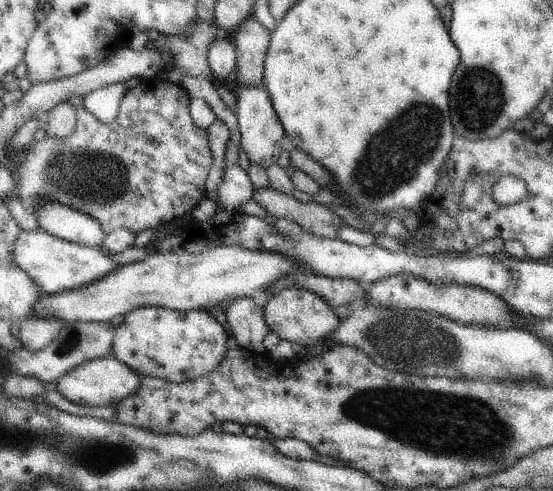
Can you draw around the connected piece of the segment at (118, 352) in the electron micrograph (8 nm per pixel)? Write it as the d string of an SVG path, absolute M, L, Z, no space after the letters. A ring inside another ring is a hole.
M151 306L136 309L124 317L122 325L116 329L111 355L141 377L161 378L174 384L182 384L206 376L218 368L229 351L227 339L227 331L206 310L180 312Z

